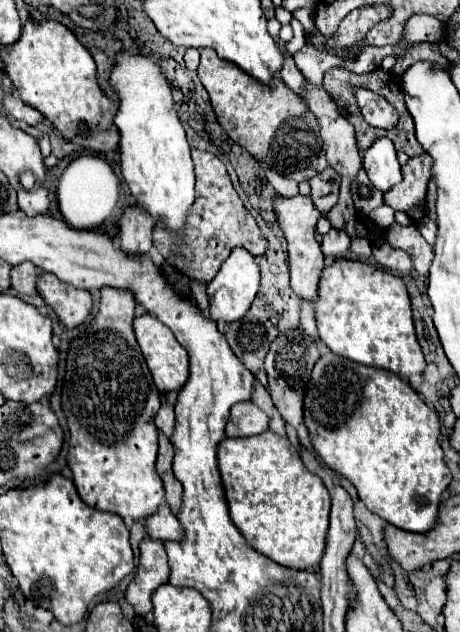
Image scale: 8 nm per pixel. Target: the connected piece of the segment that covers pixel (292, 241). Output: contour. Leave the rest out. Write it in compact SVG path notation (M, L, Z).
M297 194L295 198L277 198L275 200L275 212L277 220L285 232L287 238L287 250L289 250L289 270L291 270L291 290L305 302L315 304L317 302L317 288L319 278L323 272L323 252L315 239L317 220L321 218L321 212L315 208L313 200L309 196Z

